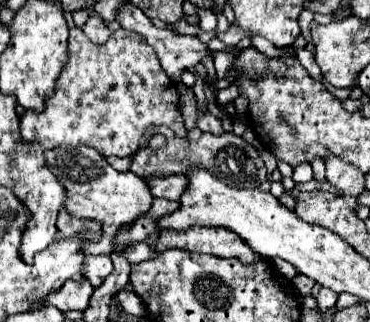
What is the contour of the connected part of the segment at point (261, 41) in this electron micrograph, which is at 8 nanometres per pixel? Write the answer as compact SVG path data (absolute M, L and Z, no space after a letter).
M259 35L252 38L252 46L269 59L275 57L294 56L296 54L296 49L293 46L279 49Z

